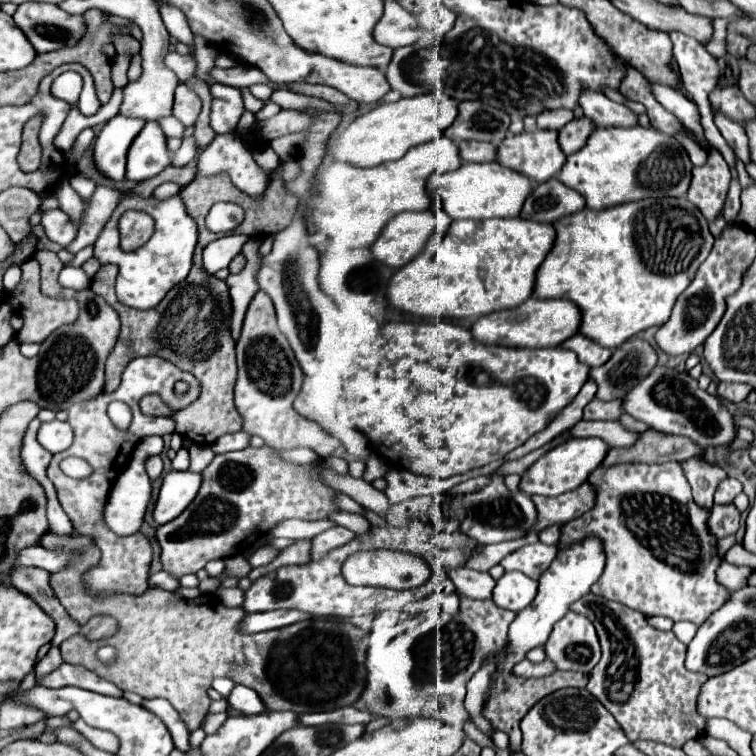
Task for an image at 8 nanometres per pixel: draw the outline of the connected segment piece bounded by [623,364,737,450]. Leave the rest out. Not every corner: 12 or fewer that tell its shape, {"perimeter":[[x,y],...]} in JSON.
{"perimeter":[[657,364],[623,410],[703,450],[729,444],[735,416],[689,374]]}

